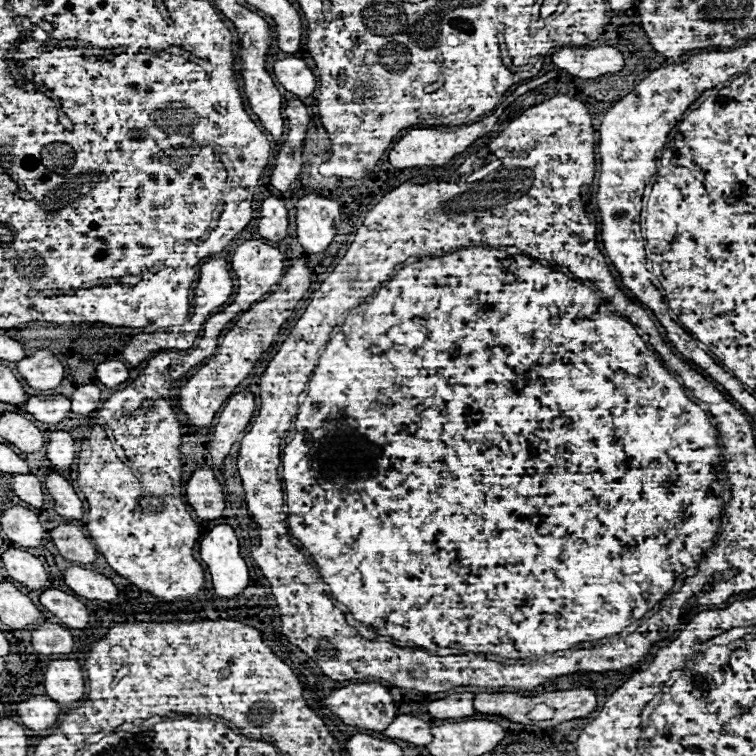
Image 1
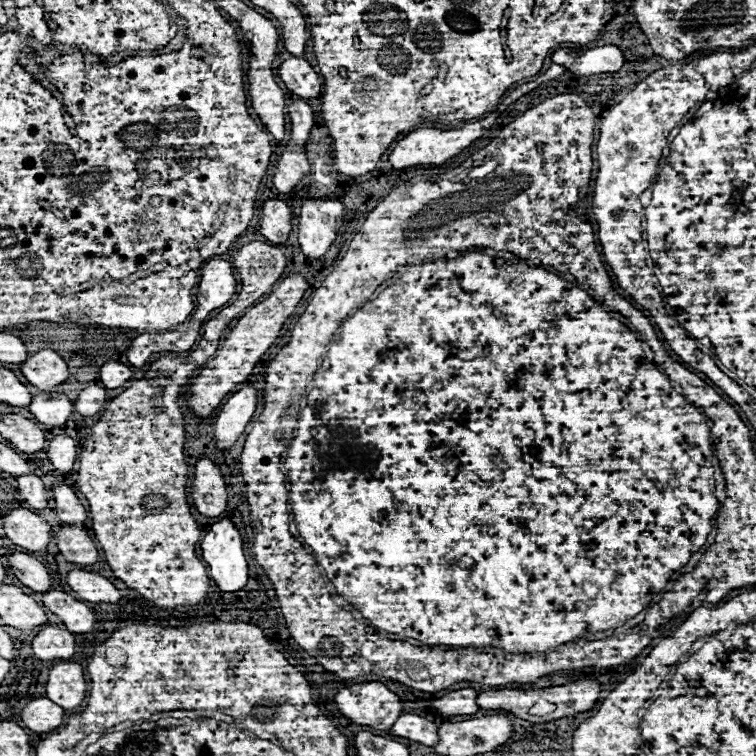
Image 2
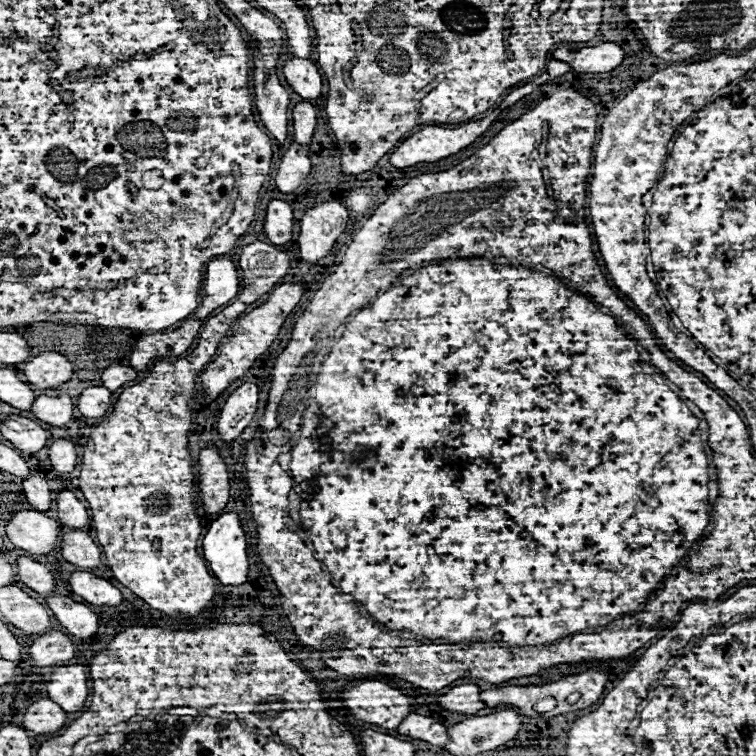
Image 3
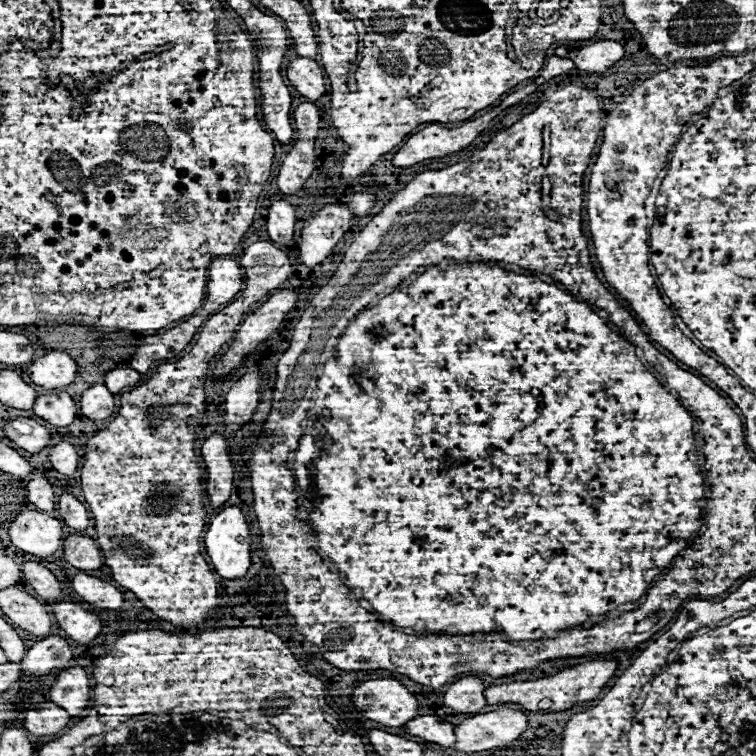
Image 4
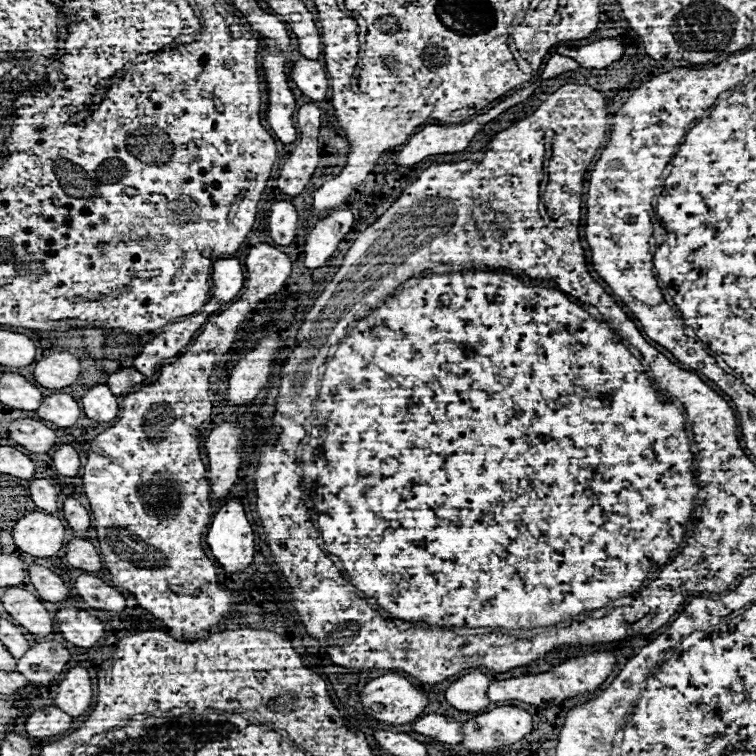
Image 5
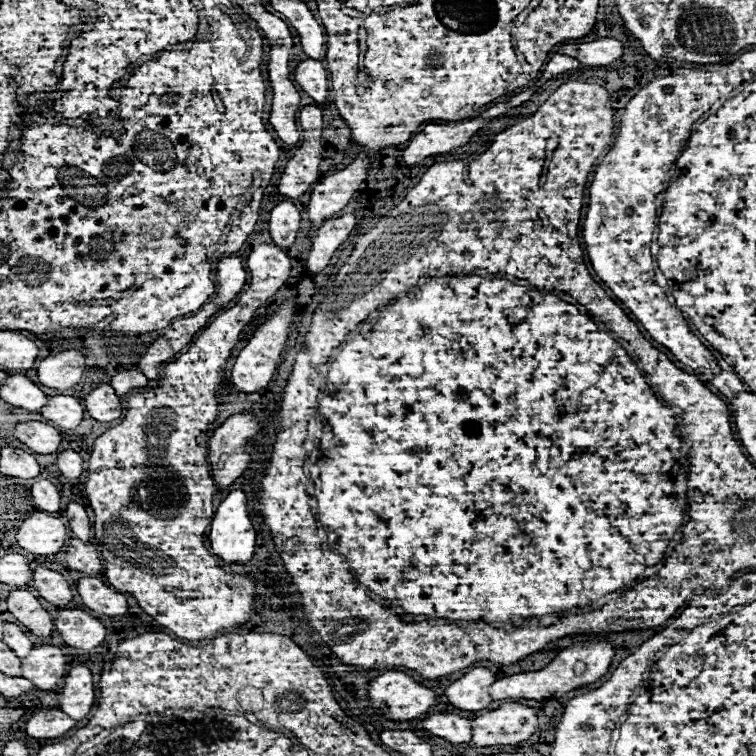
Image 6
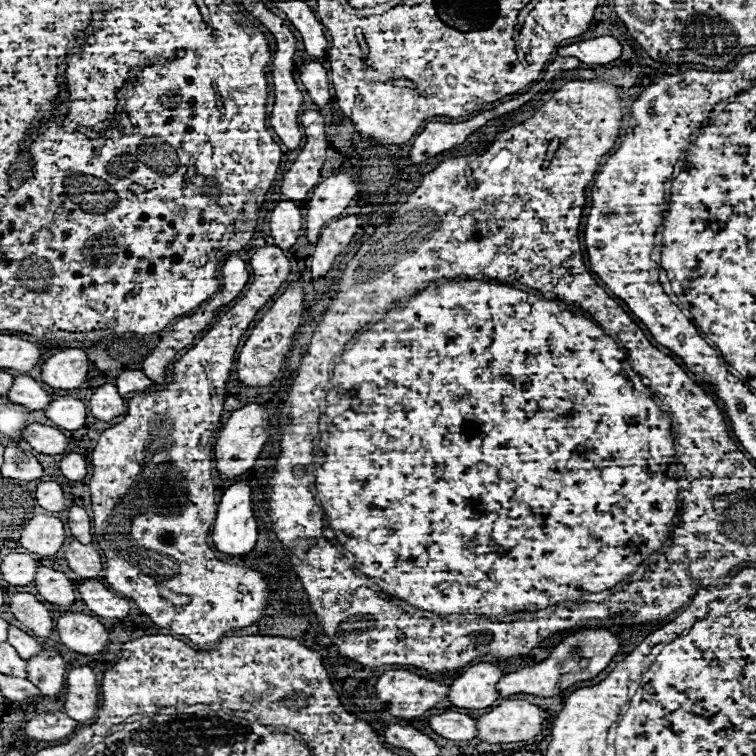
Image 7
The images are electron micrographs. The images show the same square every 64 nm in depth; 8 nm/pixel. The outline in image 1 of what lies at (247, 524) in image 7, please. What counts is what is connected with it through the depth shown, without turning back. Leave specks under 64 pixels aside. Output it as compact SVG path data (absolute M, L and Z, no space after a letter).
M218 524L204 536L200 556L212 576L218 598L234 598L248 586L248 566L240 556L238 538L228 524Z

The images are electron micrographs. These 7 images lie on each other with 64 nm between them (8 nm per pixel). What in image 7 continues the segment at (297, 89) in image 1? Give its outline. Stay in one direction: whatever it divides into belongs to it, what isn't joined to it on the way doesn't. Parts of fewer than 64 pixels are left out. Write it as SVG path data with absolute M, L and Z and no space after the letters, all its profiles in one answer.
M304 62L300 66L300 82L304 84L304 88L308 90L310 98L314 100L316 106L326 106L330 102L330 84L328 84L328 72L326 68L316 62Z

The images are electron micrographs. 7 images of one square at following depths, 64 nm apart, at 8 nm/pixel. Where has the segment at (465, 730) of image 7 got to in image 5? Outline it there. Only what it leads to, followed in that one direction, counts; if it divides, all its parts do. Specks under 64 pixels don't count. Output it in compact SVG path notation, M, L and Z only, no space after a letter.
M428 714L418 720L414 720L414 732L434 738L444 744L460 744L462 734L460 734L460 722L452 720L450 716L440 716L440 714Z

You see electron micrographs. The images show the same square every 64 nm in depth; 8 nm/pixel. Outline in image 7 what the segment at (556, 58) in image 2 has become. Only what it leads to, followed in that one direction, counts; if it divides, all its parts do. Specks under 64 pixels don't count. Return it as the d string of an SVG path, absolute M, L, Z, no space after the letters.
M600 36L594 40L570 44L564 48L558 48L560 56L574 56L584 64L608 64L620 58L622 46L612 36Z

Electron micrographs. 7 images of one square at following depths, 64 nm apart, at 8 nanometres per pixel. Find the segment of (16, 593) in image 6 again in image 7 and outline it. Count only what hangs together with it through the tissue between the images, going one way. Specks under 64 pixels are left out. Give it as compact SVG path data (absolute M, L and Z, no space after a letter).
M16 592L10 596L10 612L28 626L36 636L50 636L54 630L54 620L46 606L30 592Z

